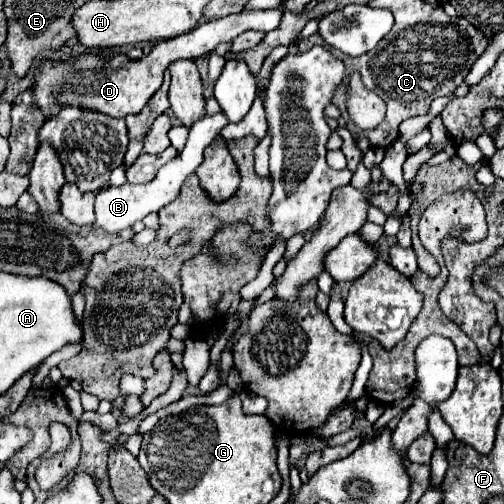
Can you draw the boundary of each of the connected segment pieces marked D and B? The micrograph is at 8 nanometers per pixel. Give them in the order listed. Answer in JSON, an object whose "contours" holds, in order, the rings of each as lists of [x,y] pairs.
{"contours":[[[[252,10],[252,12],[240,12],[230,14],[226,18],[216,18],[200,24],[192,32],[186,32],[184,36],[176,36],[176,40],[162,40],[154,46],[154,50],[148,56],[142,56],[140,60],[128,60],[124,54],[116,54],[112,60],[100,60],[96,54],[76,54],[68,60],[50,62],[42,60],[42,66],[36,70],[36,82],[34,82],[34,96],[38,100],[38,108],[48,116],[56,116],[60,106],[64,104],[78,104],[102,114],[108,114],[112,118],[126,118],[128,114],[136,114],[144,108],[144,104],[152,98],[152,94],[162,86],[162,74],[168,64],[180,58],[198,58],[208,52],[212,52],[218,44],[234,40],[244,30],[262,30],[270,32],[280,24],[282,10]]],[[[216,112],[212,116],[206,116],[204,120],[198,120],[192,128],[190,128],[190,136],[188,142],[184,146],[184,150],[168,164],[164,164],[158,170],[158,176],[144,184],[144,186],[134,186],[134,184],[122,184],[122,186],[108,186],[104,190],[100,190],[96,194],[96,224],[100,228],[104,228],[106,232],[118,232],[124,228],[130,228],[134,222],[142,220],[146,214],[150,212],[158,212],[162,206],[170,204],[172,200],[176,200],[176,196],[180,194],[180,186],[184,184],[184,180],[202,164],[202,152],[204,148],[220,134],[220,130],[228,124],[228,118],[224,116],[224,112]]]]}

